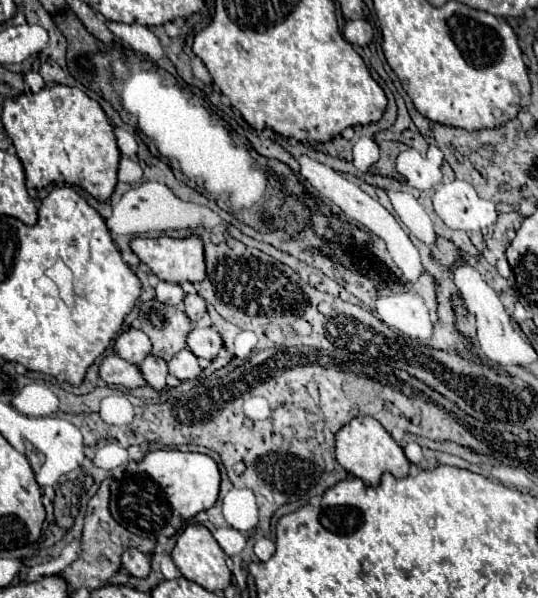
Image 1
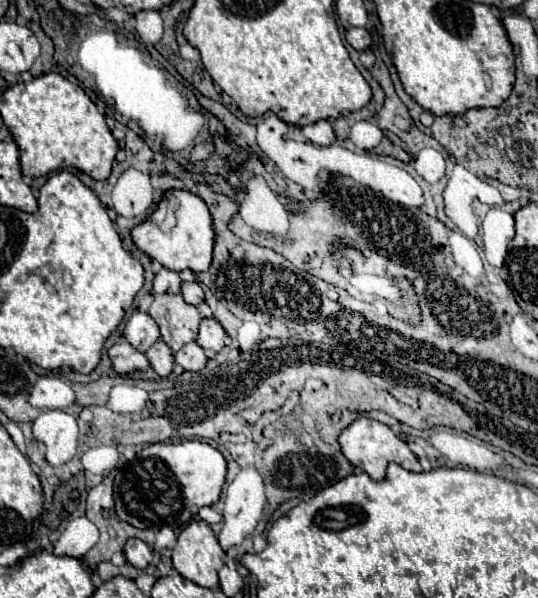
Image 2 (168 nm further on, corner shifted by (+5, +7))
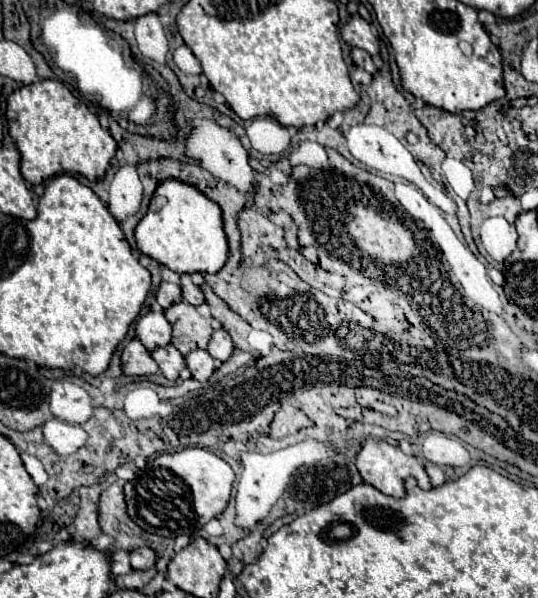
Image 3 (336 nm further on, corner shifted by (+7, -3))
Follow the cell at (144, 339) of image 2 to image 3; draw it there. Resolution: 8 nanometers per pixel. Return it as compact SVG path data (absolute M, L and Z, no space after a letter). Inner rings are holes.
M148 312L136 322L136 338L152 352L154 348L166 346L172 338L172 326L164 318L164 312Z

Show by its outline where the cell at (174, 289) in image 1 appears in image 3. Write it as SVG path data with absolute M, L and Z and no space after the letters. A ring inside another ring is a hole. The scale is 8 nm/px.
M162 282L158 292L156 292L156 300L162 308L168 308L176 302L182 302L182 294L180 294L180 286L178 284L170 284L170 282Z

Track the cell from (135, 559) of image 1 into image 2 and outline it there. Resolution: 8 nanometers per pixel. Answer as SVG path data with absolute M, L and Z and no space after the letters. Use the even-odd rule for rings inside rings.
M128 538L124 546L124 556L134 568L146 568L152 562L152 548L138 538Z

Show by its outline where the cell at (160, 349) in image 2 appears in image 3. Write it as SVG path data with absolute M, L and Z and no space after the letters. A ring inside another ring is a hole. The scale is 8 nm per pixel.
M172 344L162 346L162 348L156 348L156 350L152 352L152 358L156 360L156 364L160 366L162 374L164 374L170 382L176 382L180 370L186 366L184 356L182 356Z

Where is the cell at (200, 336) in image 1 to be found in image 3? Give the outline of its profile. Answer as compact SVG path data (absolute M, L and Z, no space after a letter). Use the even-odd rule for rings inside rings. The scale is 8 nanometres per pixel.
M216 330L210 338L208 352L210 352L212 358L216 358L220 362L226 362L234 352L234 342L232 342L230 334L226 330Z

